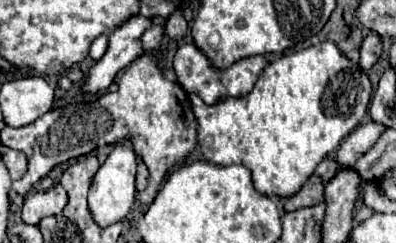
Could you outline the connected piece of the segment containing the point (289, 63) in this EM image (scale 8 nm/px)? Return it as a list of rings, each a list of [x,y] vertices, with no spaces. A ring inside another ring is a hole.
[[[330,41],[282,55],[266,65],[254,89],[244,97],[222,97],[216,105],[206,105],[198,95],[190,95],[196,115],[197,139],[202,155],[212,165],[240,163],[250,169],[258,193],[268,197],[290,197],[308,181],[316,165],[332,153],[340,141],[360,125],[370,101],[372,85],[356,63],[346,59]]]

